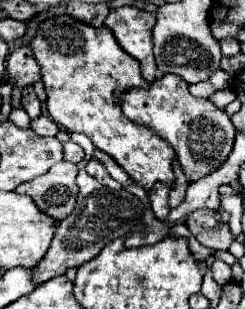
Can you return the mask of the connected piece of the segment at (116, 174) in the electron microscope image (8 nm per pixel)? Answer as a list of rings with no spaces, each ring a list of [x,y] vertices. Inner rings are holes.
[[[95,149],[91,157],[93,157],[93,159],[97,159],[97,161],[101,161],[101,163],[105,165],[107,173],[109,173],[115,181],[119,181],[121,185],[131,185],[131,183],[133,183],[133,181],[127,177],[127,173],[125,173],[125,171],[123,171],[123,169],[121,169],[121,167],[119,167],[119,165],[117,165],[109,155],[107,155],[107,153],[103,153],[103,151]]]

